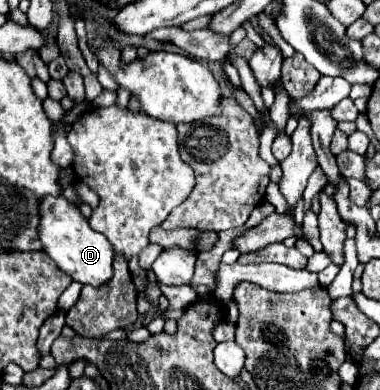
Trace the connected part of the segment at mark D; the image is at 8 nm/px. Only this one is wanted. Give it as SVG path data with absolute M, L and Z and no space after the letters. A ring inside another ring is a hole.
M63 195L45 197L39 205L41 223L39 223L39 239L45 247L45 253L57 263L61 271L71 275L73 281L81 285L101 287L113 277L113 249L105 235L93 231L81 211L71 205Z

